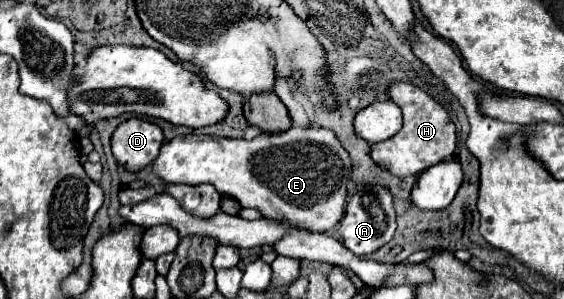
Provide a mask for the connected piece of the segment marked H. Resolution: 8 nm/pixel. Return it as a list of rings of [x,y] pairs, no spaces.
[[[399,81],[389,87],[389,97],[403,111],[403,129],[395,137],[373,145],[371,157],[381,169],[385,169],[397,177],[421,175],[425,169],[429,169],[453,155],[453,151],[457,147],[455,125],[453,125],[449,113],[431,95],[427,95],[413,83]]]

